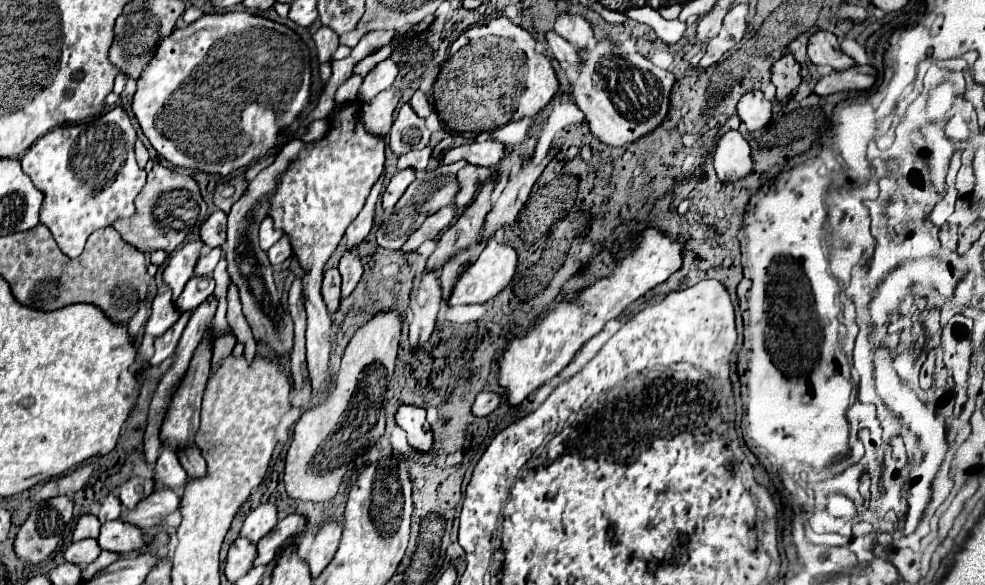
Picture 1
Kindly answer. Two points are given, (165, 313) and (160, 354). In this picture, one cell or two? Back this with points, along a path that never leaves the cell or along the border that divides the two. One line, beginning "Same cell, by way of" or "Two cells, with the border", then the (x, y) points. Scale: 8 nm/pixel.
Two cells, with the border (156, 338), (165, 335), (166, 331), (169, 331), (170, 327), (174, 326), (174, 323), (176, 323), (176, 321), (180, 318), (181, 314)

